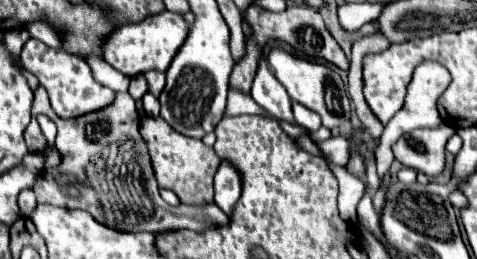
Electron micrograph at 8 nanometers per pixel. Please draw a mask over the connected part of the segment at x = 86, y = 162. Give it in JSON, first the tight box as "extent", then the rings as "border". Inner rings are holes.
{"extent":[31,86,229,232],"border":[[[39,86],[34,92],[34,100],[31,108],[31,118],[37,118],[38,114],[49,116],[57,124],[57,150],[61,154],[61,162],[55,168],[45,168],[37,176],[37,184],[33,186],[37,202],[39,204],[53,204],[69,210],[89,210],[91,216],[105,224],[107,228],[119,230],[119,232],[157,232],[157,230],[171,230],[171,228],[191,228],[195,232],[203,232],[209,228],[227,226],[229,218],[212,202],[209,206],[169,206],[161,200],[159,188],[155,182],[155,174],[149,162],[149,154],[145,148],[145,142],[139,134],[139,116],[133,104],[133,98],[125,94],[117,94],[115,104],[111,104],[105,110],[91,112],[73,120],[59,118],[51,107],[48,93],[43,86]]]}

